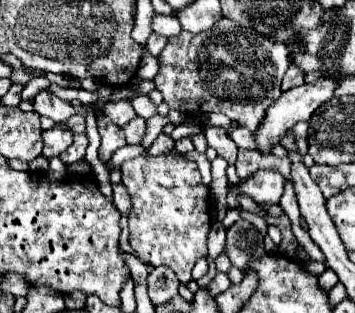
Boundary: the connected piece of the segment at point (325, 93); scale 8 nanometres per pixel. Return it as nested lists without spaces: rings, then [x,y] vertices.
[[[318,78],[314,84],[302,84],[302,86],[296,86],[292,90],[286,90],[282,92],[282,96],[268,108],[268,114],[264,116],[264,122],[260,122],[258,130],[254,132],[254,140],[256,140],[256,146],[258,146],[258,152],[260,154],[270,154],[272,148],[280,142],[280,134],[284,134],[284,130],[290,130],[296,122],[300,120],[310,120],[312,112],[324,104],[326,100],[332,98],[332,92],[336,88],[336,80],[330,80],[330,78]]]

